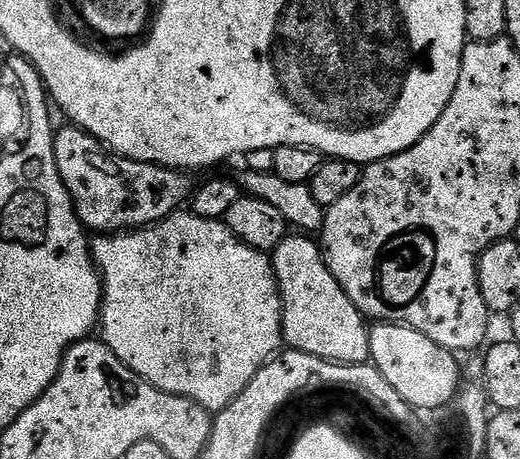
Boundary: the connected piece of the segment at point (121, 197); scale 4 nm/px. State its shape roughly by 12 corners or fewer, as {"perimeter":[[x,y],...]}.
{"perimeter":[[54,134],[82,227],[147,228],[187,203],[187,173]]}

